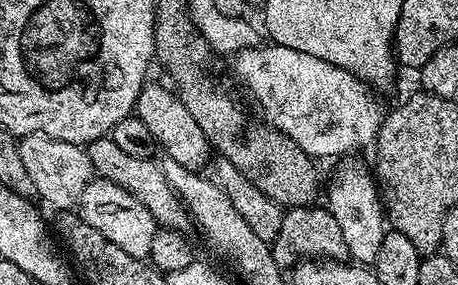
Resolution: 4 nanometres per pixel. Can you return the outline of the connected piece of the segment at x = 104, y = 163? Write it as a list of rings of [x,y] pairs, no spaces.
[[[101,136],[93,140],[86,148],[88,158],[92,162],[95,173],[101,179],[119,184],[132,198],[140,201],[152,214],[155,225],[160,228],[176,228],[186,230],[191,227],[192,221],[182,204],[182,200],[172,190],[172,186],[166,180],[159,161],[154,158],[135,158],[133,154],[124,154],[124,150],[118,149],[116,142],[112,142],[109,136]]]

